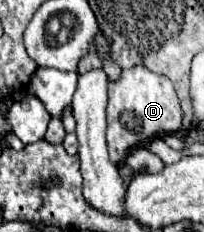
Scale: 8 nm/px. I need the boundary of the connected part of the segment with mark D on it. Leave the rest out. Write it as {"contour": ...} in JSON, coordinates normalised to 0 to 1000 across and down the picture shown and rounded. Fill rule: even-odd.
{"contour":[[[662,280],[642,297],[593,297],[574,349],[534,349],[534,444],[525,444],[525,634],[544,703],[583,711],[623,659],[701,625],[711,608],[858,573],[887,547],[897,478],[858,401],[848,358],[779,315],[730,306],[711,280]]]}

